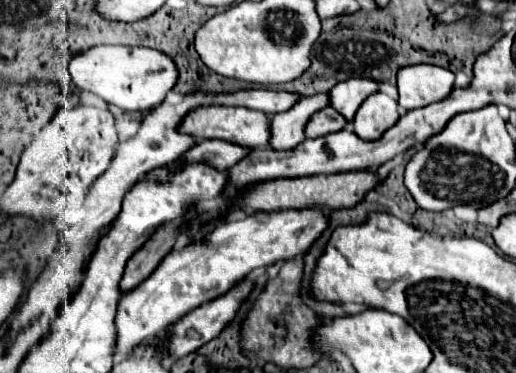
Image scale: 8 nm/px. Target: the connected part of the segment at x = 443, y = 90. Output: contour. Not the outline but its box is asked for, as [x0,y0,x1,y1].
[397,64,455,110]

